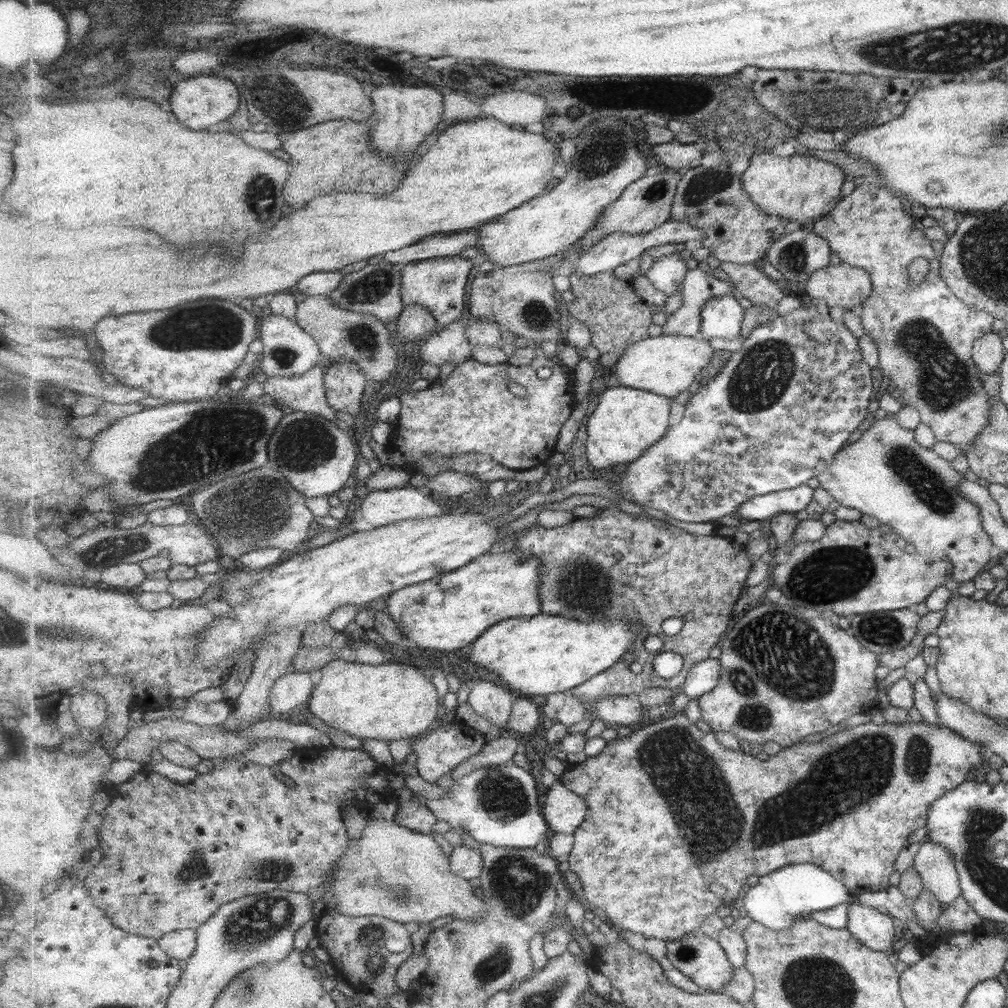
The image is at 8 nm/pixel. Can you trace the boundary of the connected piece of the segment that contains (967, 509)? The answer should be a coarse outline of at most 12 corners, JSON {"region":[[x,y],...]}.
{"region":[[884,417],[816,478],[971,580],[993,546],[963,476]]}

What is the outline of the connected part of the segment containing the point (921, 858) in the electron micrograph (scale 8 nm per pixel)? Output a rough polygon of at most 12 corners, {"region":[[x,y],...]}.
{"region":[[926,841],[912,862],[939,904],[961,891],[949,853]]}

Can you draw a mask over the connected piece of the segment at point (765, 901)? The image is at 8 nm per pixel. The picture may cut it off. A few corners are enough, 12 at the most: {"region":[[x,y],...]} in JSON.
{"region":[[819,865],[760,877],[741,908],[771,930],[852,897]]}

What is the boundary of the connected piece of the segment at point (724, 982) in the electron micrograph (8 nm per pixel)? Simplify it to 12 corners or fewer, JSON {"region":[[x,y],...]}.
{"region":[[703,930],[667,943],[668,958],[702,989],[723,992],[736,967]]}

